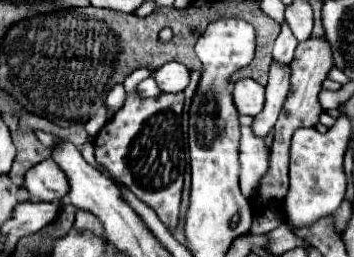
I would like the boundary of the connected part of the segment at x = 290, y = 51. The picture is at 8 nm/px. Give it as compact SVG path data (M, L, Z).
M284 20L282 22L282 30L280 30L280 34L276 38L276 44L274 44L274 52L272 52L274 54L274 60L278 60L282 64L292 62L292 56L294 56L296 46L298 46L298 40L294 38L288 22Z

